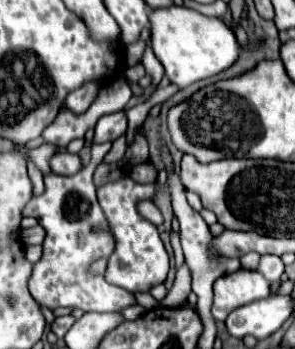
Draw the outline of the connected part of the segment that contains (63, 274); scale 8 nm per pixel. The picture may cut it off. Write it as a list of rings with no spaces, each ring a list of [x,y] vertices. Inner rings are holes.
[[[93,159],[87,167],[83,167],[83,171],[71,177],[63,177],[55,173],[47,175],[45,193],[33,197],[23,209],[23,216],[39,219],[41,227],[47,233],[43,241],[43,255],[33,265],[29,277],[29,293],[37,303],[49,309],[79,307],[85,311],[83,315],[105,313],[109,325],[113,323],[115,329],[118,311],[137,305],[137,301],[133,293],[113,283],[107,283],[103,275],[89,275],[91,263],[95,263],[97,259],[107,259],[115,249],[115,237],[95,197],[95,185],[93,185],[95,165],[97,163]]]

